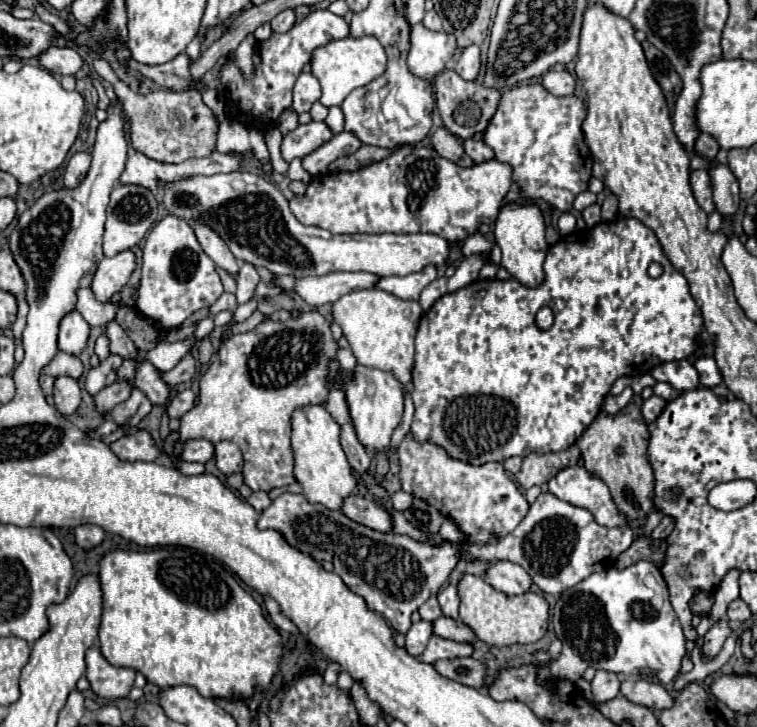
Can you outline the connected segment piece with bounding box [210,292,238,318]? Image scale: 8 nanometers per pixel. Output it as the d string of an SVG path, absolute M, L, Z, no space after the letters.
M224 292L212 306L210 306L210 318L214 318L220 310L236 310L236 306L238 306L238 302L236 302L236 296L234 294L230 294L230 292Z

